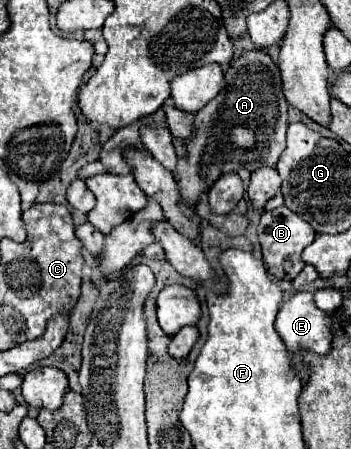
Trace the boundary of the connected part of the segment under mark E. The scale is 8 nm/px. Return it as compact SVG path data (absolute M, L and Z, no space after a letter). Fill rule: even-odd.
M295 292L289 300L285 300L279 308L279 314L277 314L277 320L275 320L275 328L277 332L281 334L281 338L285 340L289 352L293 354L293 364L301 376L303 382L307 382L307 366L303 364L303 352L317 352L317 354L327 354L327 350L331 350L331 314L319 310L313 302L313 294L311 292Z

